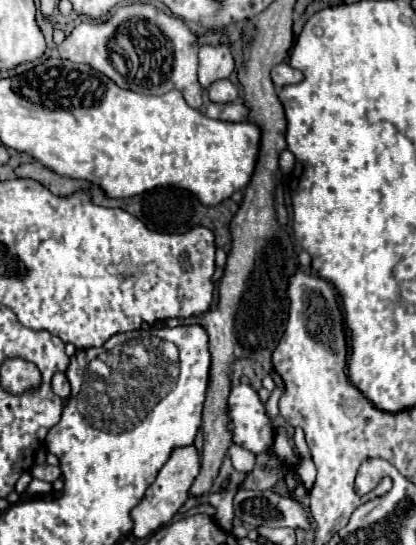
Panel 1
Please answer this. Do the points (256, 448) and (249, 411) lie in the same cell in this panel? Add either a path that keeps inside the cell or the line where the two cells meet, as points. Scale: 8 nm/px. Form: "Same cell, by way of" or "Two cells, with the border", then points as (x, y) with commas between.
Same cell, by way of (251, 430)

